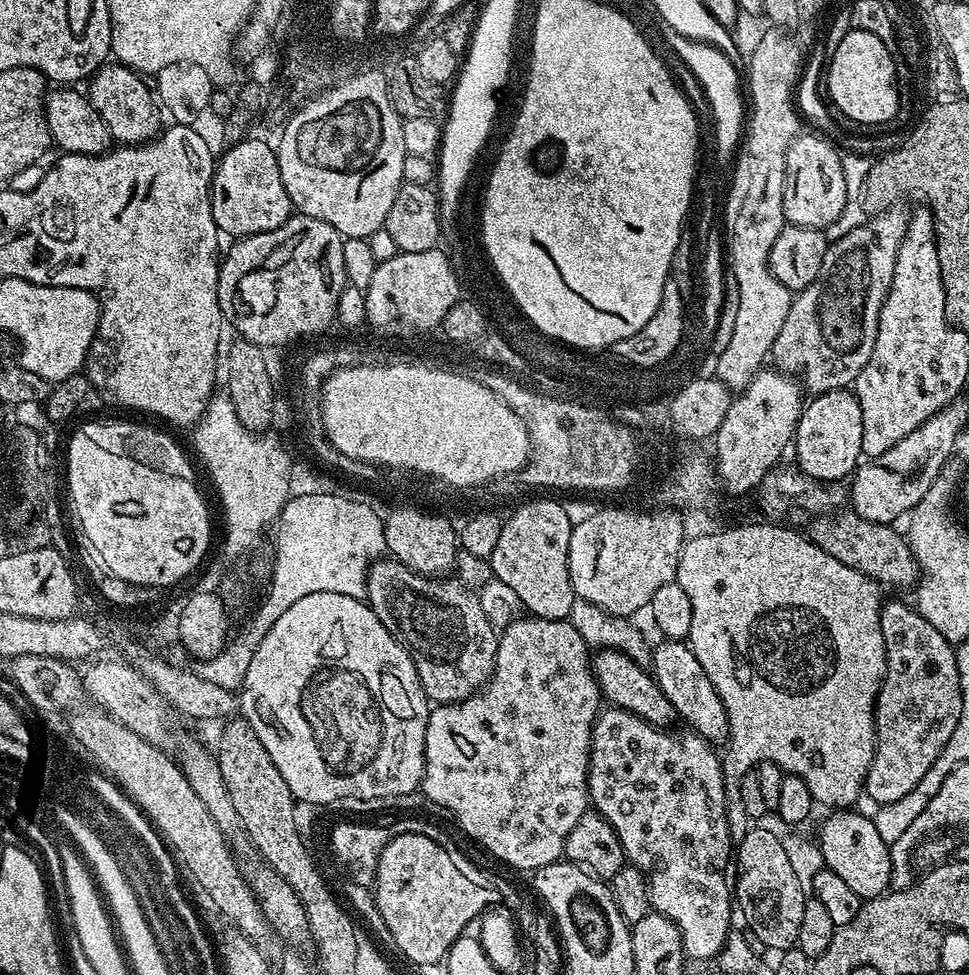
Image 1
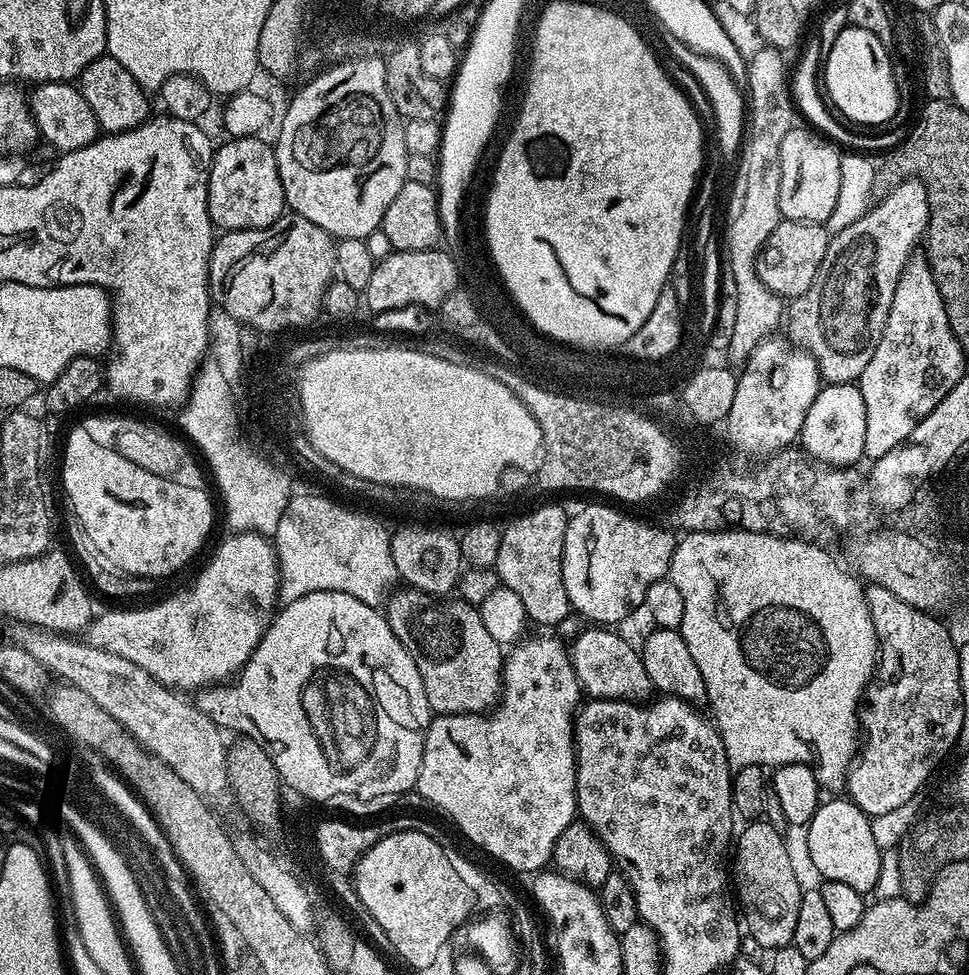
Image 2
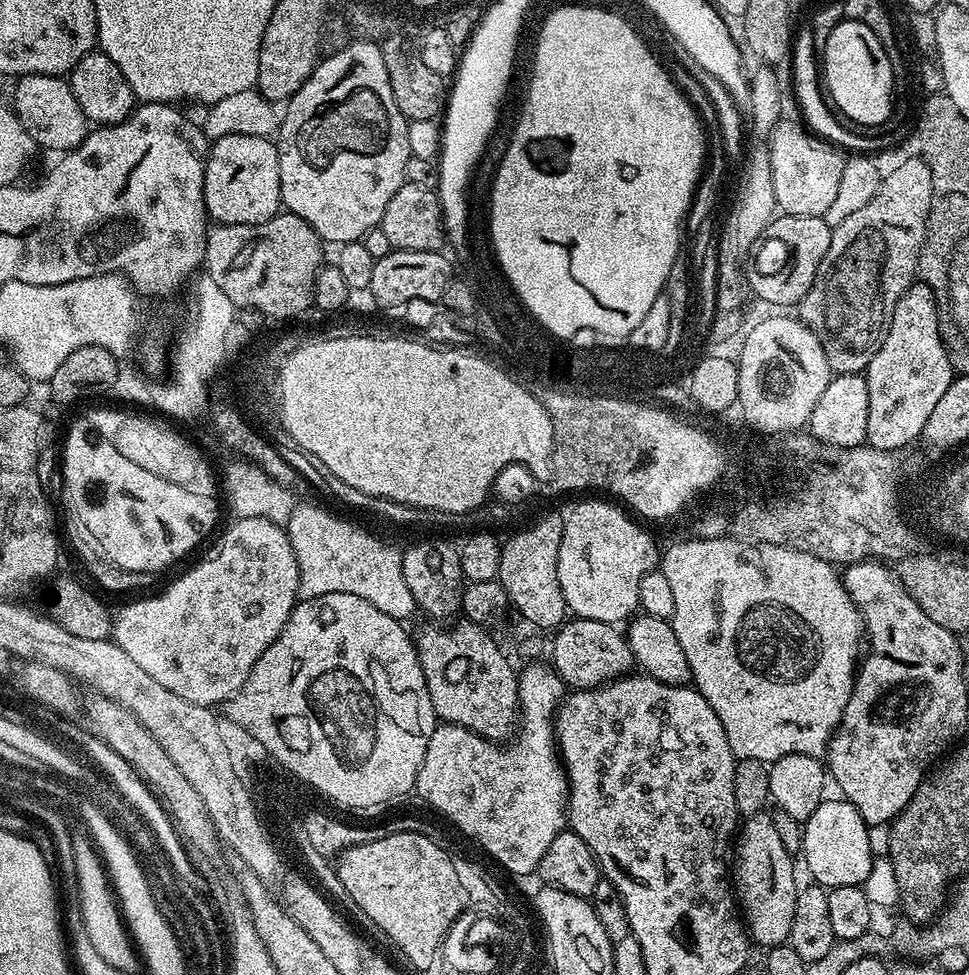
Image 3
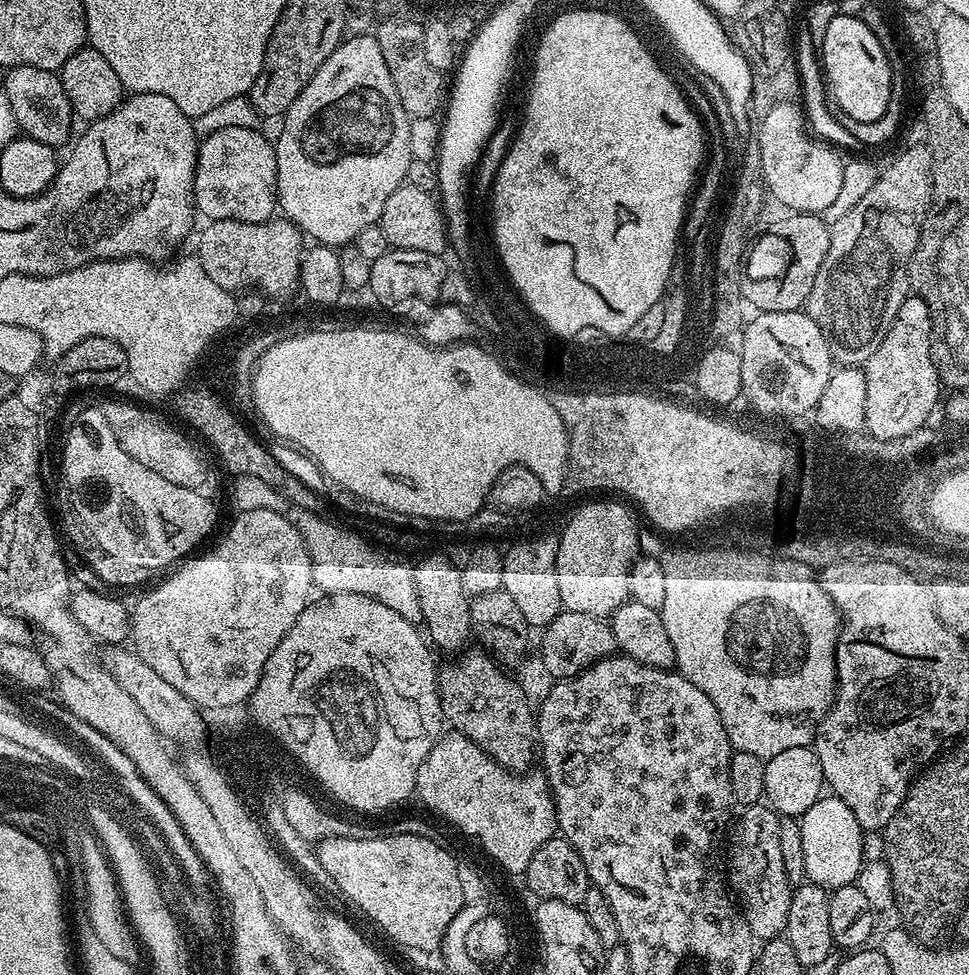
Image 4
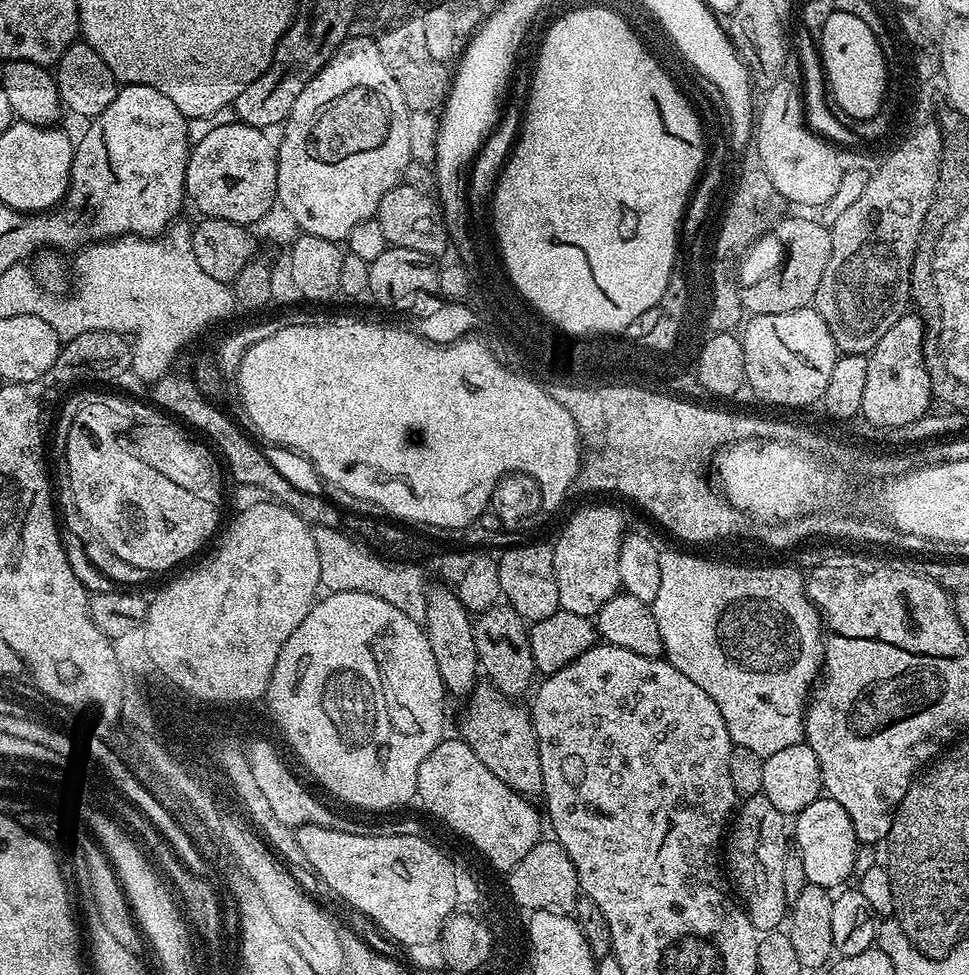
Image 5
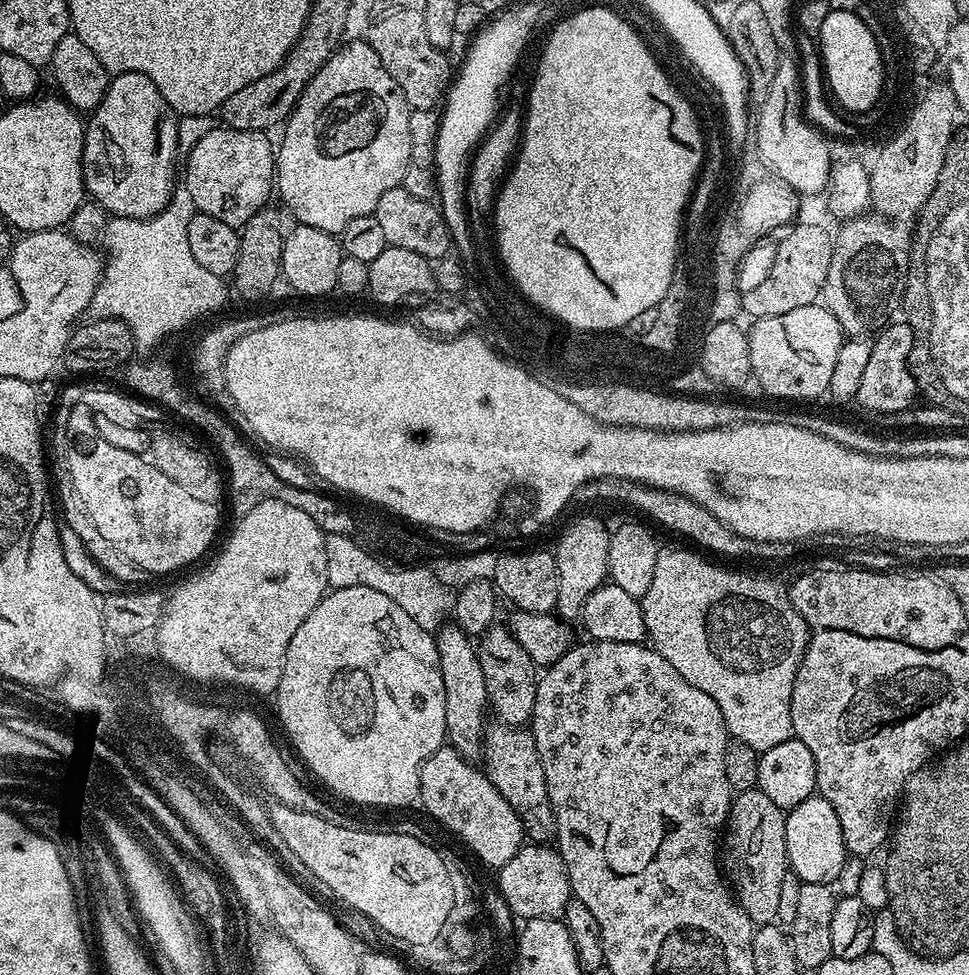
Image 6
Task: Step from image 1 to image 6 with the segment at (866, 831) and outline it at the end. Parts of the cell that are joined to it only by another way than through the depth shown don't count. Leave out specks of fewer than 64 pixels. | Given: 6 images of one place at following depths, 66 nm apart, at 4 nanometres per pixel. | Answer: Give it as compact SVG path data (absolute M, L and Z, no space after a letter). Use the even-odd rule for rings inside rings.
M814 794L806 798L806 802L798 802L785 815L786 822L786 854L790 872L805 884L831 885L842 870L850 853L842 838L842 826L838 822L838 814L834 814L834 806L826 802L826 798Z

